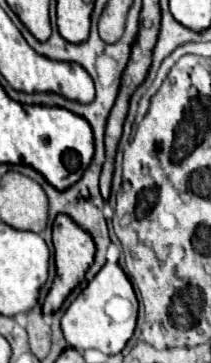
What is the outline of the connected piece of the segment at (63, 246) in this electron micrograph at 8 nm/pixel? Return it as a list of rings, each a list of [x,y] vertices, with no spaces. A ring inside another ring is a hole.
[[[57,215],[57,219],[53,221],[53,247],[55,247],[57,277],[55,277],[55,281],[49,289],[49,295],[45,297],[45,303],[43,303],[45,315],[59,311],[65,297],[85,279],[85,273],[93,265],[93,257],[95,257],[95,243],[93,243],[91,235],[85,235],[85,231],[81,231],[81,227],[77,227],[67,215]]]

